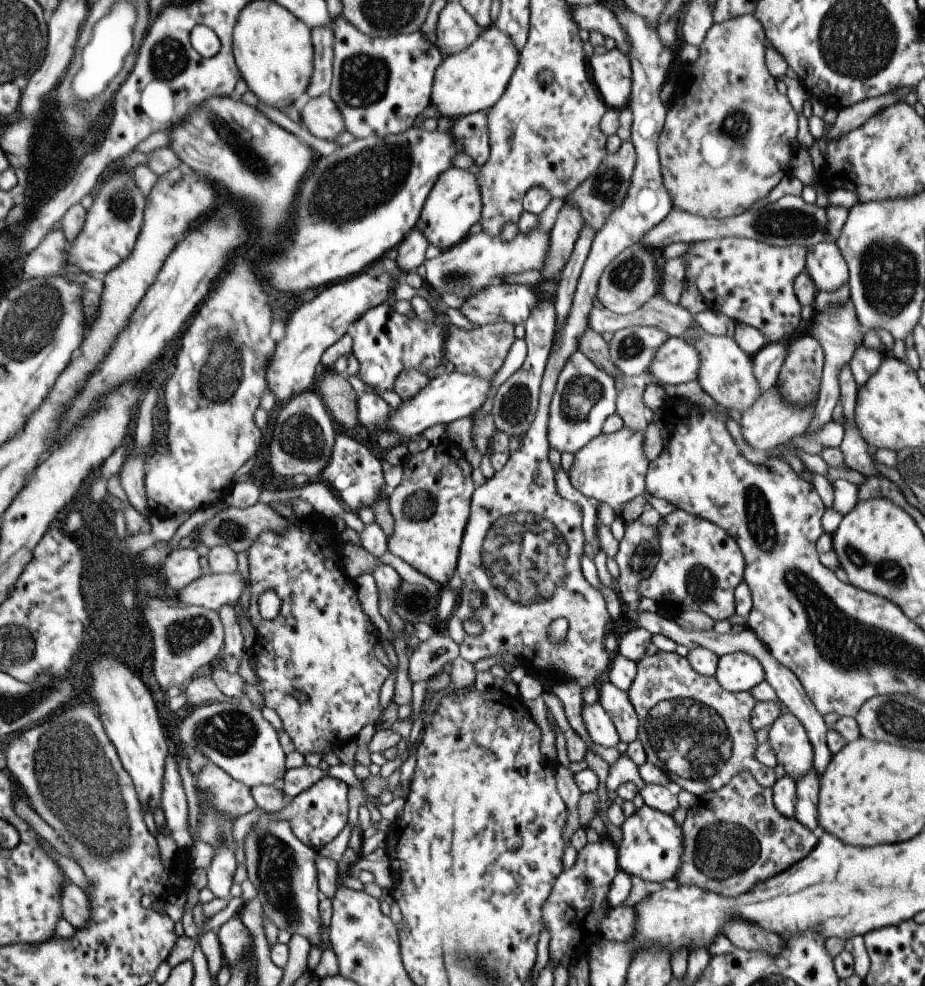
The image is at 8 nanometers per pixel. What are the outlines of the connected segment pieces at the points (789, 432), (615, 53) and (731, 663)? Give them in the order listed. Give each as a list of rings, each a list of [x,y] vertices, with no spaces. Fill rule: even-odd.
[[[775,384],[772,388],[761,393],[759,400],[741,414],[739,418],[739,430],[741,438],[753,448],[753,450],[767,451],[787,440],[793,439],[795,436],[806,432],[811,418],[813,418],[814,406],[803,406],[803,408],[795,408],[783,402],[781,394],[779,394],[779,386]]]
[[[617,48],[587,59],[590,82],[606,109],[626,107],[631,92],[631,68],[625,54]]]
[[[731,652],[718,658],[714,678],[726,692],[737,693],[749,691],[764,680],[764,673],[747,652]]]

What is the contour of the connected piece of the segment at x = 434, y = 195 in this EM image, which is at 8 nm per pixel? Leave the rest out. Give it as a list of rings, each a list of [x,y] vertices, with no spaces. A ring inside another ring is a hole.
[[[453,166],[447,168],[443,174],[437,176],[435,184],[427,194],[414,228],[421,230],[421,234],[427,238],[427,242],[437,246],[440,252],[451,248],[453,244],[457,244],[468,234],[471,226],[480,220],[482,210],[480,194],[475,175],[466,169],[459,170]]]

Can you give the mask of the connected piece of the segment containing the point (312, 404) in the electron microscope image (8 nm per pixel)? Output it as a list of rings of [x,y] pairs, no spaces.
[[[301,392],[293,396],[275,416],[269,442],[269,466],[279,476],[304,474],[308,481],[320,480],[321,470],[329,462],[333,442],[335,442],[335,423],[325,410],[316,392]]]

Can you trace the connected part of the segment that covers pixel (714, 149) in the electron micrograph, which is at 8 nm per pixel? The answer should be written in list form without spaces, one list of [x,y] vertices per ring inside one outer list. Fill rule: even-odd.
[[[743,14],[738,18],[725,20],[720,24],[713,23],[707,30],[703,42],[697,47],[699,54],[697,60],[692,62],[687,69],[687,80],[689,90],[683,90],[681,94],[674,92],[670,97],[666,108],[666,114],[662,130],[657,138],[657,153],[659,156],[661,178],[663,186],[671,198],[672,207],[682,212],[703,216],[703,218],[726,218],[739,215],[757,200],[763,200],[780,180],[790,174],[789,162],[798,148],[796,134],[798,132],[798,116],[793,112],[785,95],[779,94],[776,89],[776,80],[765,67],[764,52],[767,48],[767,41],[763,35],[763,28],[759,20],[753,14]]]

